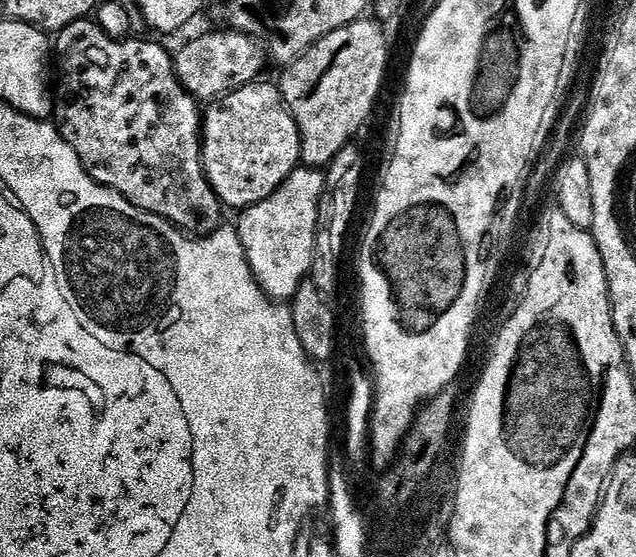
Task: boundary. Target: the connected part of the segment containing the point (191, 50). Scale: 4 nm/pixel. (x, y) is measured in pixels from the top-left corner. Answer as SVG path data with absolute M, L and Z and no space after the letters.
M224 28L212 34L203 34L187 42L174 55L175 71L181 84L198 101L212 102L230 94L239 87L256 81L259 74L269 66L269 54L258 37L242 34L239 30Z

